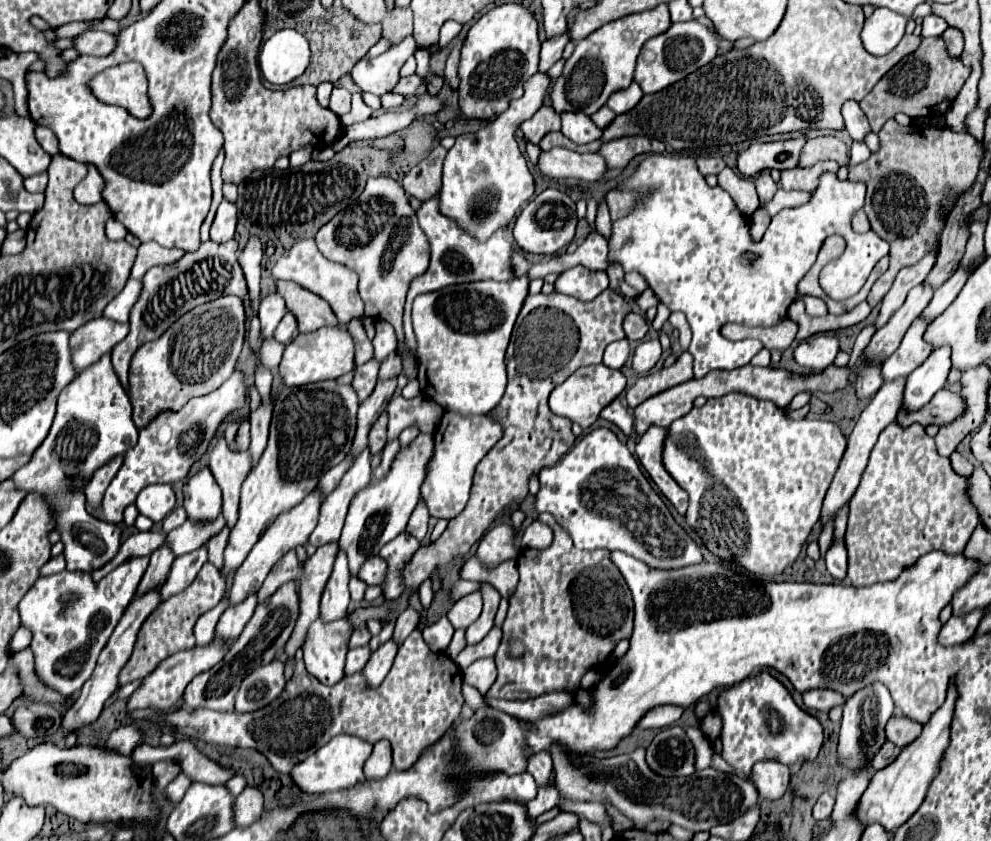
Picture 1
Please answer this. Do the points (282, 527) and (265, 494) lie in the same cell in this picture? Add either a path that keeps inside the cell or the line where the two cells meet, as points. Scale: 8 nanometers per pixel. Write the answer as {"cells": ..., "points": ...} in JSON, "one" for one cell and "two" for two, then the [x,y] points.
{"cells":"two","points":[[242,564],[251,548],[261,538],[262,533],[265,533],[265,530],[283,512],[288,512],[297,504],[300,504],[312,491],[316,490]]}

